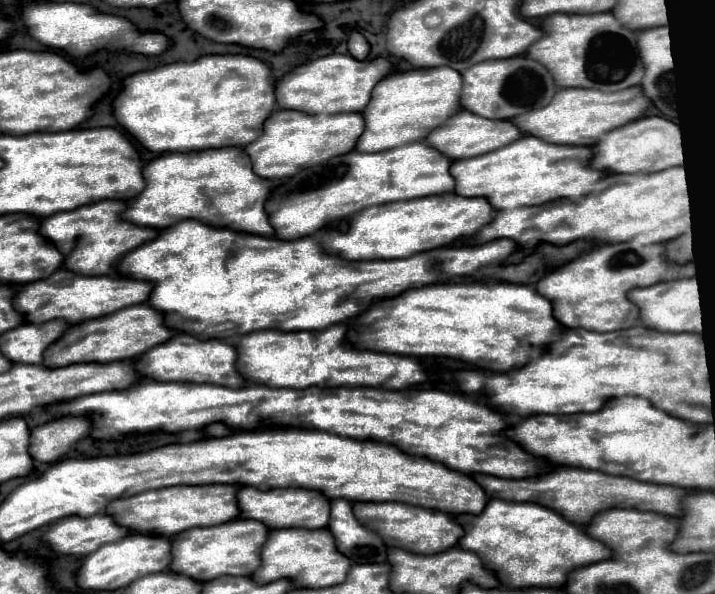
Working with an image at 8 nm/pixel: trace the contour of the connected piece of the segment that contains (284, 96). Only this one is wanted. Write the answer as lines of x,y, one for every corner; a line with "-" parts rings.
329,54
317,60
311,60
303,66
293,68
277,82
277,104
279,108
301,110
307,114
337,114
337,112
363,112
367,106
367,98
371,98
371,90
379,78
387,78
393,74
395,66
387,58
369,58
359,62
349,54

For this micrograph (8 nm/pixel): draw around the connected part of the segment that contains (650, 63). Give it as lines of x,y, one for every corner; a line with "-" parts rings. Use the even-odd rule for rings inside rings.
659,26
659,28
643,30
641,36
637,38
637,46
639,46
639,56
643,58
643,64
645,64
643,78
663,78
661,72
665,72
665,68
673,64
671,28

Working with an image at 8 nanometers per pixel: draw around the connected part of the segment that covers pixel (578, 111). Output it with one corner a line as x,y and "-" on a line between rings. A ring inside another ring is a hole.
631,86
631,90
619,90
619,94
603,94
601,90
561,88
547,106
521,114
519,118
513,118
513,122
521,128
523,134
537,136
545,142
593,146
603,134
637,120
649,106
651,100
647,98
647,94
643,94
641,86

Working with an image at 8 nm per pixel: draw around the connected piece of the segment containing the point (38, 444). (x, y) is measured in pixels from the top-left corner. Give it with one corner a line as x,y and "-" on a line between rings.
53,418
31,430
29,452
33,460
55,462
91,430
87,418

